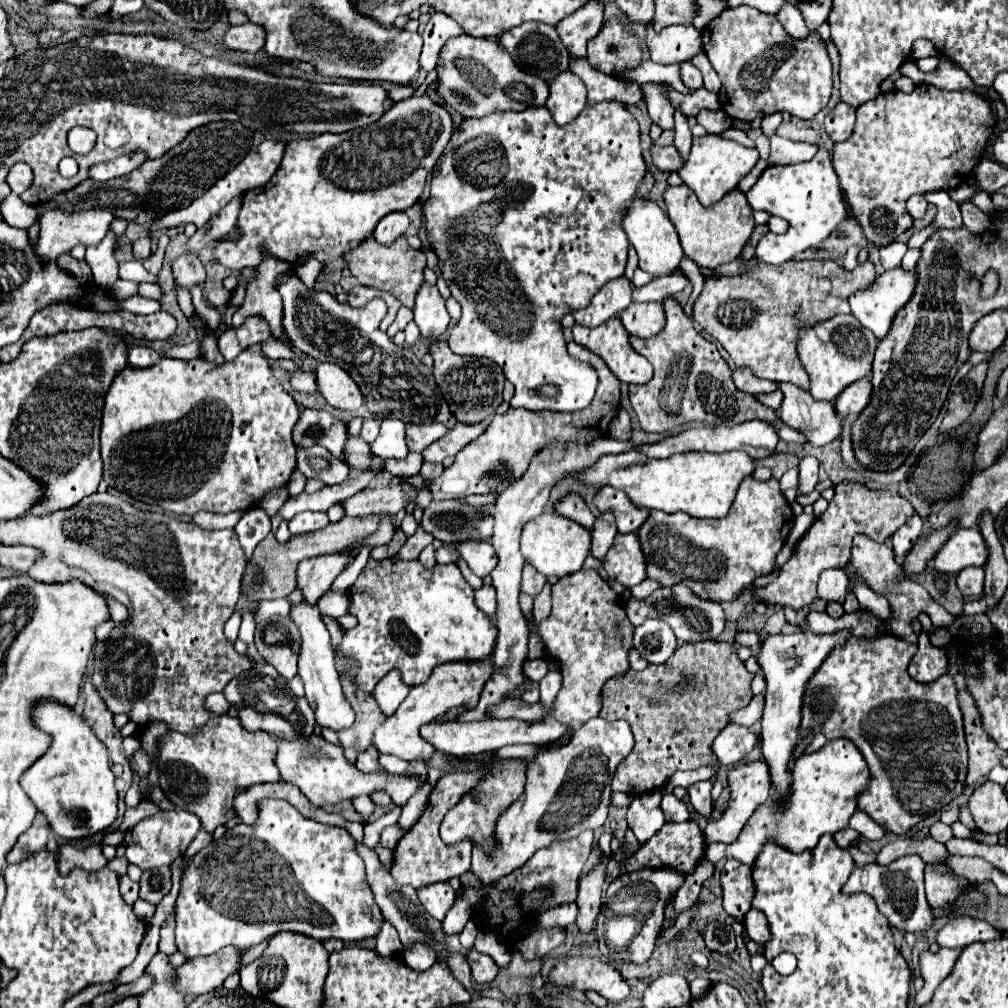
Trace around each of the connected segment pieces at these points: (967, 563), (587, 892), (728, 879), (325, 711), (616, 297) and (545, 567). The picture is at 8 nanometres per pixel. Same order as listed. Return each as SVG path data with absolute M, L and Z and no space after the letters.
M957 529L933 559L933 567L943 573L959 573L967 567L985 567L989 549L979 529Z
M603 857L599 865L595 865L589 873L585 873L579 879L579 895L577 895L577 927L583 931L589 931L595 925L595 919L601 911L601 891L605 883L605 873L607 873L607 863L609 859Z
M729 857L721 871L721 885L723 885L723 909L729 915L743 921L743 915L751 909L751 899L755 893L751 867Z
M303 601L291 607L291 619L295 621L303 639L301 653L299 653L299 677L303 679L303 685L305 685L305 699L315 711L315 723L319 725L319 729L331 729L335 733L349 729L355 721L355 713L341 691L341 683L333 665L333 649L329 641L329 631L325 623L321 621L321 613L317 605L309 605Z
M619 277L619 279L605 283L597 291L597 295L591 299L589 307L579 309L577 313L573 313L573 317L575 317L577 325L593 329L593 327L599 327L601 323L605 323L607 319L623 313L631 303L633 303L631 283L625 277Z
M545 511L541 517L529 521L521 535L521 553L545 577L565 577L579 571L591 549L591 535L585 527L569 521L557 511Z

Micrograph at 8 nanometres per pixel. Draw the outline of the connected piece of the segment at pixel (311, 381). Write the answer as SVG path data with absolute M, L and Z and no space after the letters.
M293 373L291 385L299 391L315 391L315 373Z

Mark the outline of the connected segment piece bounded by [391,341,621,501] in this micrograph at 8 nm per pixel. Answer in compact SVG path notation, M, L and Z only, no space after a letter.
M569 343L569 355L585 361L589 365L593 365L593 369L599 375L599 385L597 385L597 393L593 397L593 403L587 409L575 411L573 415L569 413L549 413L549 411L529 411L529 409L509 409L503 415L495 415L493 421L489 423L489 427L469 445L465 445L465 449L461 449L455 455L455 463L451 467L447 467L437 479L427 481L423 479L419 473L407 479L391 479L391 485L401 485L401 483L409 483L411 487L415 487L417 491L429 489L435 501L441 499L463 499L467 495L499 495L505 491L507 485L511 485L513 481L519 481L531 459L541 453L549 443L593 443L599 439L607 437L609 431L609 423L617 417L617 413L621 411L621 391L619 391L619 381L613 377L613 373L607 369L607 365L599 359L593 357L593 353L589 353L587 349L581 349L581 345L577 343Z

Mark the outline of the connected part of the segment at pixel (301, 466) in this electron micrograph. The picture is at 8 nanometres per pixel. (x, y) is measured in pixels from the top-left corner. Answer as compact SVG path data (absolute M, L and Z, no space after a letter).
M301 447L297 449L297 469L305 477L321 479L325 485L343 483L349 475L349 467L345 461L337 461L325 447Z

